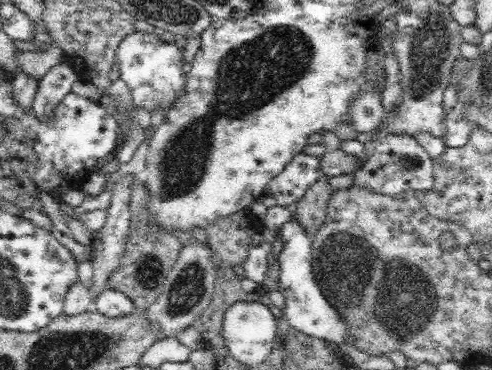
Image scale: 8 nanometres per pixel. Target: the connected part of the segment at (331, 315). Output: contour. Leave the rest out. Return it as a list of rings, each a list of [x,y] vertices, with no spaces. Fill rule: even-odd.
[[[295,204],[287,206],[292,212],[292,219],[282,224],[280,230],[283,248],[278,256],[278,290],[285,297],[285,309],[282,310],[289,321],[289,325],[309,337],[325,339],[331,343],[348,342],[349,325],[337,308],[331,306],[321,289],[317,285],[312,269],[312,239],[307,236],[307,231],[296,219]]]

